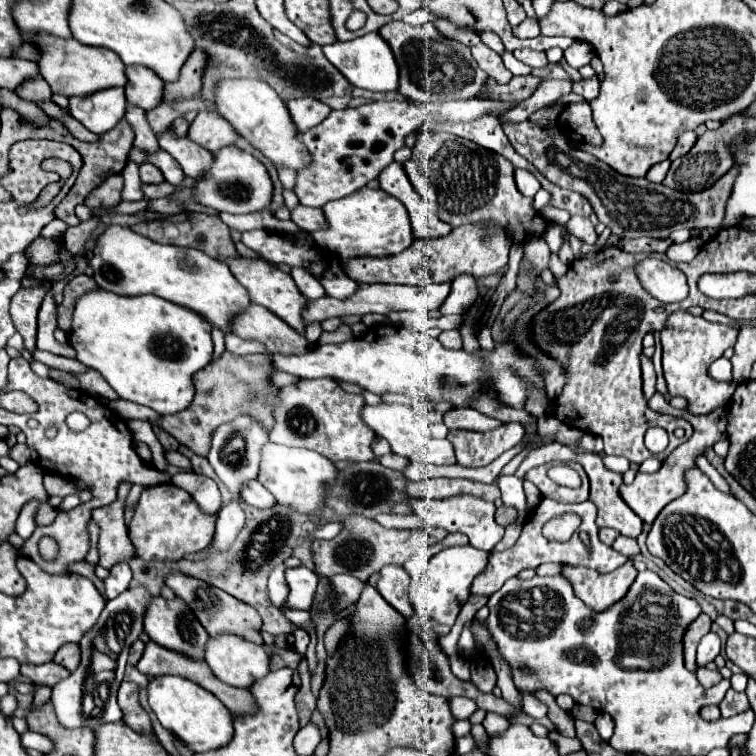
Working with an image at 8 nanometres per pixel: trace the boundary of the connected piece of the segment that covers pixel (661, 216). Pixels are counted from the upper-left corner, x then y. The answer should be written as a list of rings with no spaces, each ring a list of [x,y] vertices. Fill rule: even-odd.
[[[501,122],[513,148],[527,158],[547,180],[561,188],[571,188],[581,192],[591,200],[595,214],[601,224],[605,224],[619,238],[667,238],[673,230],[701,230],[719,228],[723,220],[723,204],[731,194],[731,184],[735,182],[737,168],[731,168],[721,180],[701,192],[677,192],[663,184],[651,184],[645,178],[629,178],[615,172],[611,166],[603,164],[595,156],[569,146],[569,140],[561,136],[557,128],[539,130],[533,122]]]

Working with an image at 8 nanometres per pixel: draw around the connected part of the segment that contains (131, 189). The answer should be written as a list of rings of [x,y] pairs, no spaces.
[[[129,160],[123,170],[127,170],[127,180],[125,180],[125,188],[123,188],[123,200],[143,200],[139,166]]]

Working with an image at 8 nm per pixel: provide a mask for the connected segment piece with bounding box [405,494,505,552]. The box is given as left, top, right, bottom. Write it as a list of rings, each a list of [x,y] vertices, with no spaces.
[[[457,494],[457,496],[451,496],[451,498],[443,498],[443,500],[435,500],[435,498],[407,498],[405,500],[411,510],[421,516],[427,526],[433,526],[433,528],[445,528],[449,532],[463,532],[467,538],[469,538],[469,544],[477,550],[485,550],[485,552],[491,552],[493,546],[503,538],[505,534],[505,528],[499,526],[495,522],[495,504],[493,502],[487,502],[483,498],[477,498],[477,496],[471,496],[471,494]]]

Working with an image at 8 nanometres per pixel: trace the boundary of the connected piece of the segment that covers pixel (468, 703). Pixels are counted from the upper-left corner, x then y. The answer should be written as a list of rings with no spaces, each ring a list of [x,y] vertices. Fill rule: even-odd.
[[[461,696],[451,698],[449,700],[449,706],[451,706],[451,712],[453,712],[455,718],[469,718],[477,710],[477,706],[473,704],[473,700],[461,698]]]

